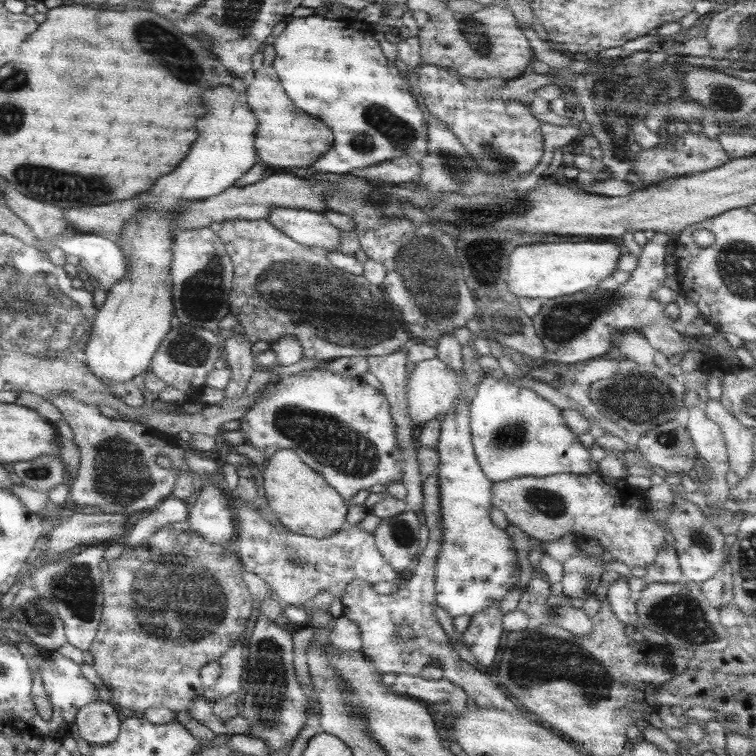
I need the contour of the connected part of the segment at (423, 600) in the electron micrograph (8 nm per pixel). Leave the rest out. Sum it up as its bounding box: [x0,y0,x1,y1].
[340,471,519,716]

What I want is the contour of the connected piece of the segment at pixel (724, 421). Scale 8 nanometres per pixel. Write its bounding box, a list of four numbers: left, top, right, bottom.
[703,399,753,479]

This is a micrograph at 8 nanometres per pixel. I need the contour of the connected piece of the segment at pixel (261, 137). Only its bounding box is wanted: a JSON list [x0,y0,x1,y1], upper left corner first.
[243,65,333,168]

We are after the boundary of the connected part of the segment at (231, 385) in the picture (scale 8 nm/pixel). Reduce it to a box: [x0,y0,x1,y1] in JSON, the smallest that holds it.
[222,333,253,398]

